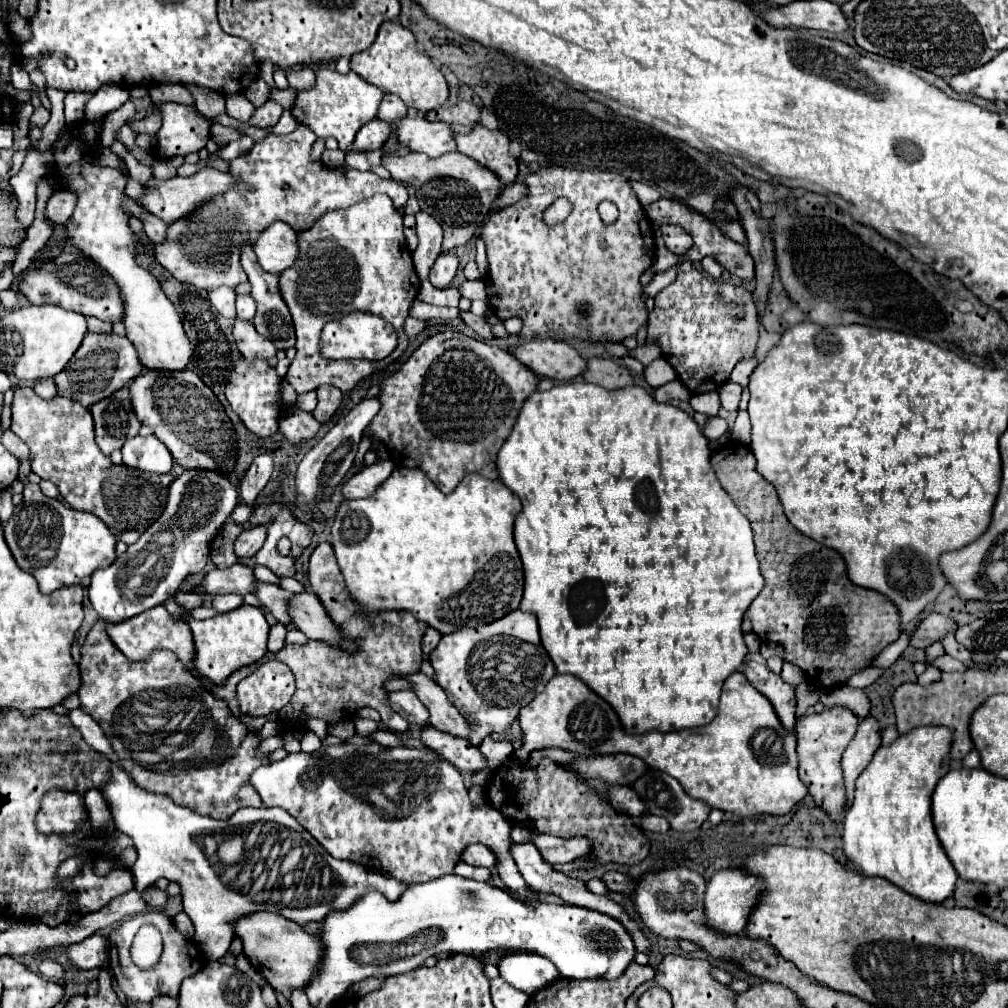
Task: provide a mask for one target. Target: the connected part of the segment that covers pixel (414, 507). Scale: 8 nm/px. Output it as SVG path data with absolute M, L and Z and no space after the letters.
M394 468L392 474L388 476L388 480L382 484L380 490L376 490L370 498L362 498L362 500L344 500L338 508L334 526L332 526L332 548L336 552L340 570L344 574L346 580L346 588L350 590L350 594L354 596L354 600L370 610L370 616L376 616L382 610L410 610L420 622L426 622L426 634L422 638L422 652L430 654L436 644L440 642L442 634L450 634L458 628L464 626L478 626L478 624L488 624L498 620L500 616L506 616L508 612L516 610L520 606L522 600L522 582L524 582L524 572L522 572L522 562L520 562L520 554L516 550L514 544L514 536L512 536L512 528L514 528L514 520L516 516L522 512L522 504L520 498L516 494L512 494L500 480L488 480L480 474L472 474L466 476L458 488L452 494L442 494L432 480L428 480L428 476L424 472L420 472L418 468Z

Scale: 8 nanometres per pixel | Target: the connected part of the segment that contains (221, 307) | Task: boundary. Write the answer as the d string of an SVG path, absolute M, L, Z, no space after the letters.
M220 286L216 290L210 292L210 302L212 306L224 316L224 318L236 318L236 306L234 306L234 300L236 300L236 292L228 286Z

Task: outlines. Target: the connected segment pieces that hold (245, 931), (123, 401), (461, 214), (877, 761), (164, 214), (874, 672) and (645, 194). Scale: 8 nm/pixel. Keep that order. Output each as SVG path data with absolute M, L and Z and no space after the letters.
M256 912L244 916L236 924L236 934L242 938L244 954L254 970L260 972L288 1002L292 990L304 990L304 984L308 984L308 980L312 980L312 972L316 972L316 964L320 964L320 938L278 914Z
M128 386L96 402L90 412L96 426L96 444L106 456L110 456L114 450L120 450L124 442L128 438L134 438L142 426L132 412Z
M410 152L406 156L382 156L382 166L392 174L394 180L408 182L416 188L420 210L434 216L444 228L442 252L450 252L456 246L464 246L478 228L488 220L490 204L498 198L502 186L498 178L480 166L472 158L460 152L448 152L440 158L428 158L426 154Z
M920 726L908 734L898 736L898 740L894 740L890 746L880 746L856 780L854 802L846 810L842 830L844 852L858 872L864 876L880 876L904 892L934 904L942 904L946 898L950 898L958 880L958 874L948 860L932 824L932 792L938 780L948 772L950 746L952 732L940 726Z
M202 168L198 170L196 174L188 176L188 178L180 178L180 176L174 176L174 178L168 178L168 180L156 180L156 178L150 178L144 188L146 188L146 194L140 196L140 204L154 216L162 218L166 224L172 224L176 222L178 218L190 214L194 208L198 208L206 198L210 196L216 196L216 194L222 194L226 192L228 188L232 188L236 184L236 180L232 178L230 172L220 172L216 168Z
M864 668L864 670L860 670L860 672L856 672L850 680L848 680L848 684L846 686L854 686L854 688L866 688L866 686L870 686L870 684L874 684L880 676L884 674L884 670L882 668Z
M632 182L632 188L634 188L634 192L638 194L638 200L642 202L642 206L650 206L652 202L656 202L656 200L660 198L658 190L650 188L648 184L642 184L642 182Z

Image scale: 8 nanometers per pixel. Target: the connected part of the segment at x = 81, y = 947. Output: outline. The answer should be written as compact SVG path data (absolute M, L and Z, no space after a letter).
M94 934L78 944L72 944L66 954L78 968L102 968L108 962L108 940L100 934Z

